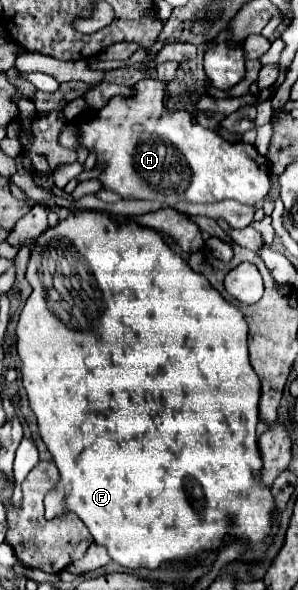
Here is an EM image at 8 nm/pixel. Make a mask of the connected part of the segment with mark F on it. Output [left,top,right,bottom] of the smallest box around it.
[16,211,274,569]

